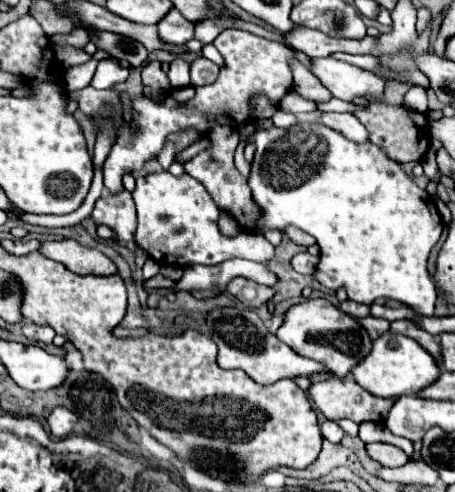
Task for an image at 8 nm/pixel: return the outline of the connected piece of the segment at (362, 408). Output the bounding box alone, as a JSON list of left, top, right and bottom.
[309,375,395,423]

